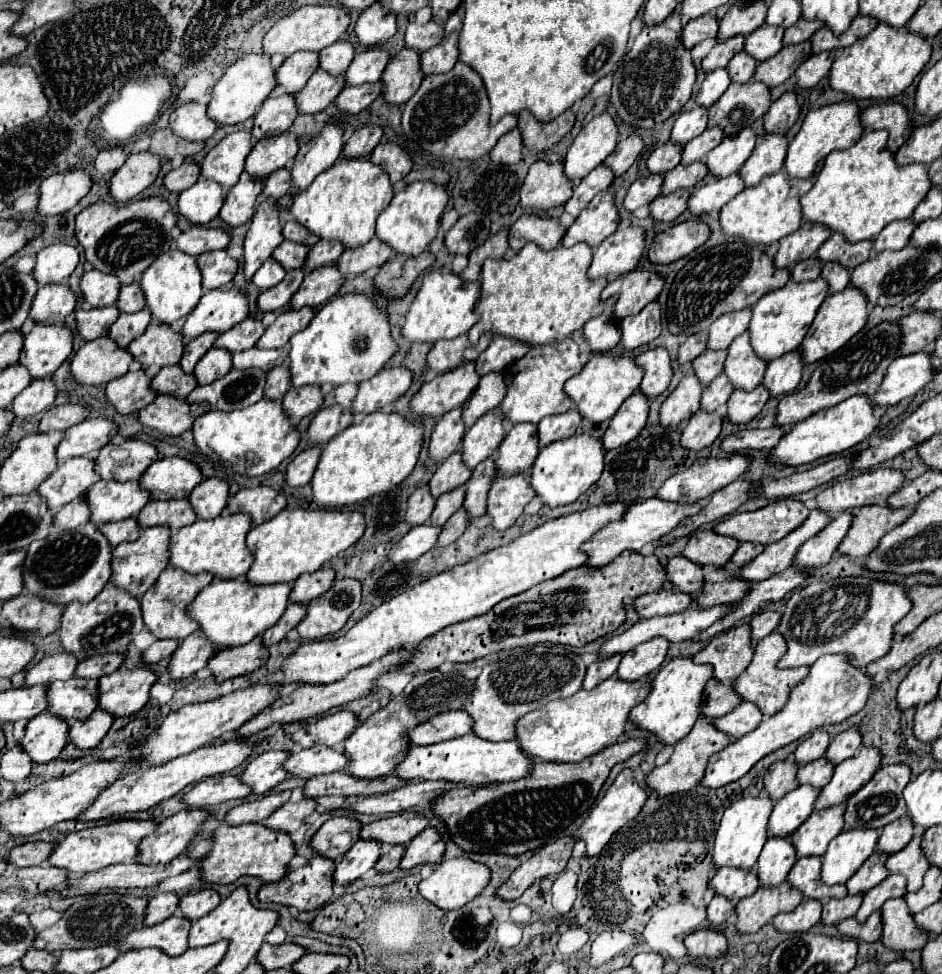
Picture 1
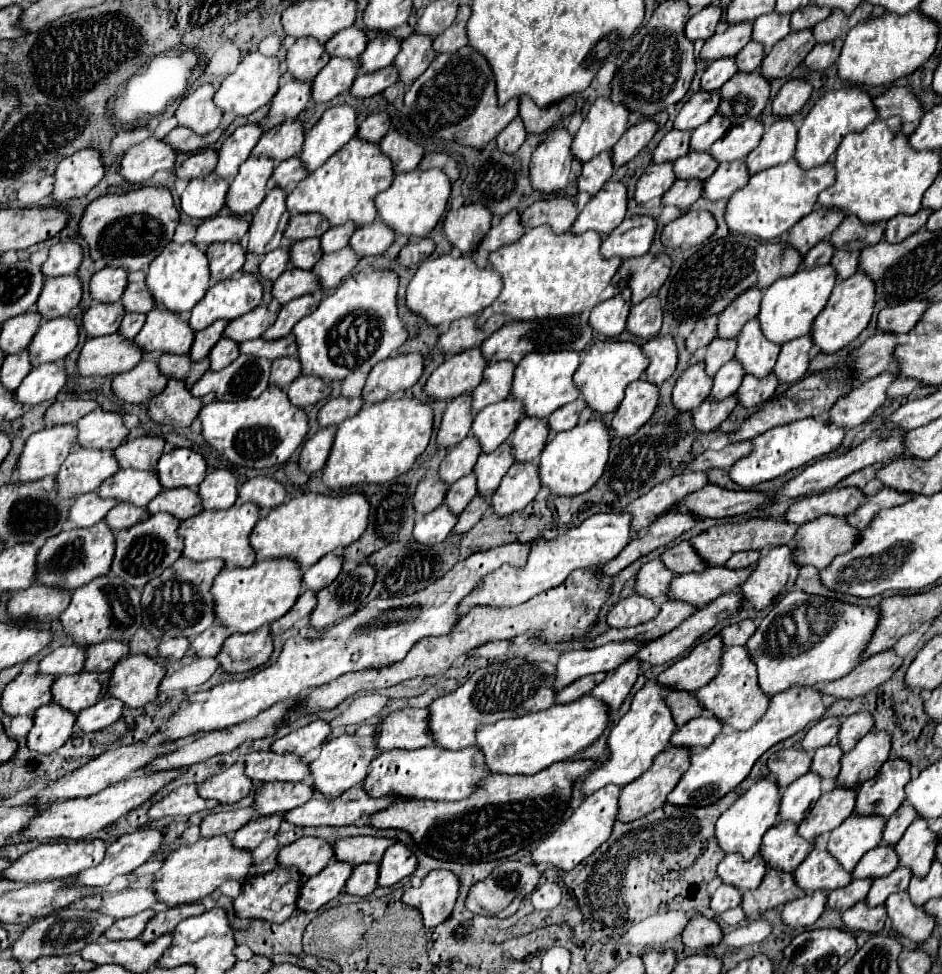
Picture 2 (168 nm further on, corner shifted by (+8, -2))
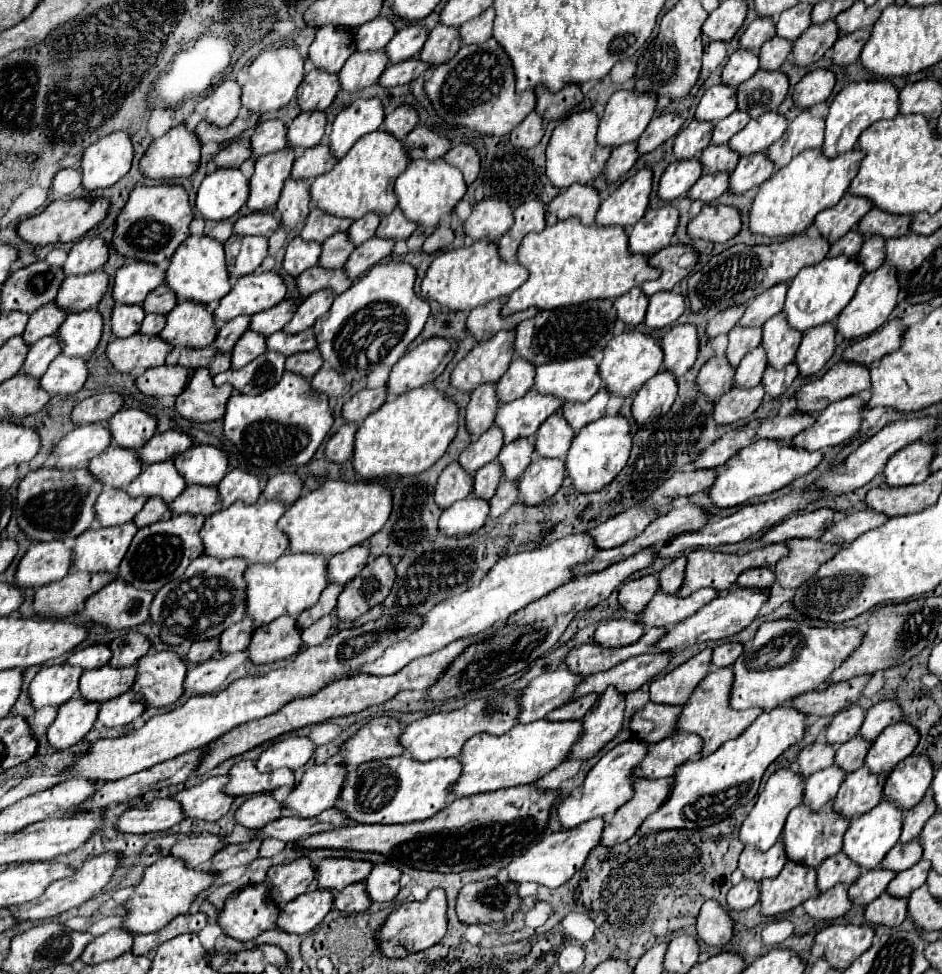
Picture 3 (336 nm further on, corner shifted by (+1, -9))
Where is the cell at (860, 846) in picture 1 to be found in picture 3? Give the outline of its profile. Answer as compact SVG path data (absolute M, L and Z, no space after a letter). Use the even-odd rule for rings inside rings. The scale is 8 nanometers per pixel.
M883 800L881 804L871 808L871 812L865 812L863 816L851 820L851 826L843 840L843 852L851 856L851 860L855 860L865 870L877 868L885 858L885 854L899 842L901 822L903 822L901 808L897 804L891 804L889 800Z

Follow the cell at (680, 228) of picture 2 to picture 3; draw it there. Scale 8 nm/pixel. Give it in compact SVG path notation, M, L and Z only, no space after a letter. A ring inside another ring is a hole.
M705 204L691 220L689 236L709 242L727 242L741 230L741 212L733 206Z

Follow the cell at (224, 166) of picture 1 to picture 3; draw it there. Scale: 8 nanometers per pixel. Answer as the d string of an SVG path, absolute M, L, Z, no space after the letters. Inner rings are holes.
M267 120L259 124L251 136L251 148L253 148L253 160L281 150L287 146L287 126L281 120Z

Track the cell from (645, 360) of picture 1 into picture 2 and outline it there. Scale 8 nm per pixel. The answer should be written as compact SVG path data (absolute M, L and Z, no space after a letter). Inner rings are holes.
M654 337L644 347L642 353L650 359L648 369L644 371L644 379L652 385L662 385L676 369L678 353L672 337Z

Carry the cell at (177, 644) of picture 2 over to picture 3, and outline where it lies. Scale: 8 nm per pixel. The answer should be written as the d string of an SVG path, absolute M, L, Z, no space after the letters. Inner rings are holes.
M211 638L211 640L201 640L195 642L187 654L189 662L205 662L209 660L213 654L219 652L219 638Z

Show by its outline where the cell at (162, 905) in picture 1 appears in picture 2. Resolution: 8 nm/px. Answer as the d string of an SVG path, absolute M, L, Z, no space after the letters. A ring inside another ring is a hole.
M146 909L142 913L136 913L132 917L124 917L124 919L116 919L116 923L108 929L106 937L108 939L136 939L144 933L148 921L154 917L154 909Z

